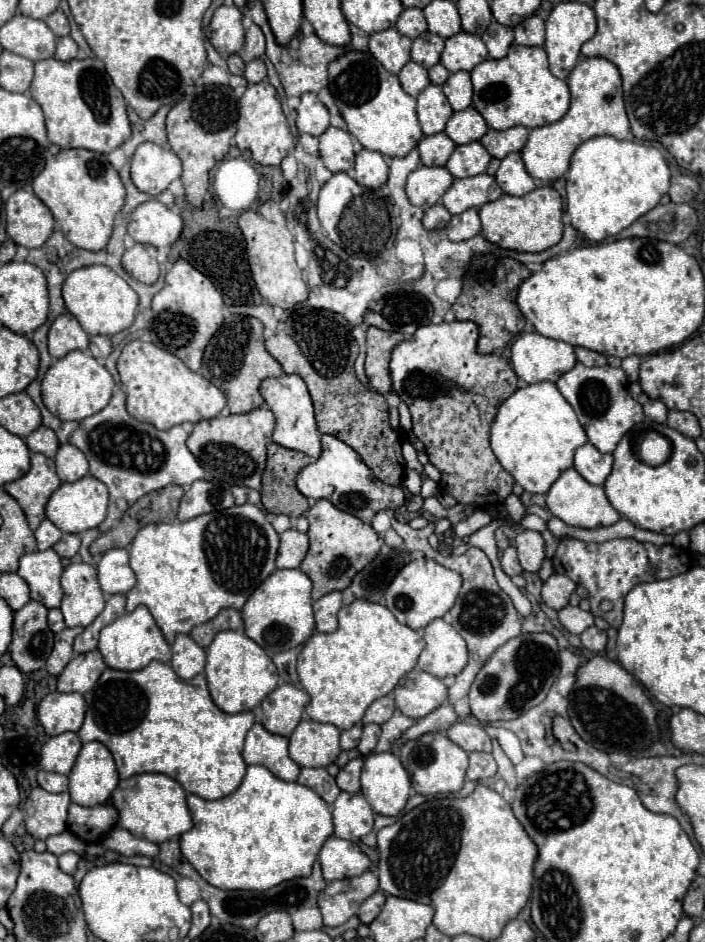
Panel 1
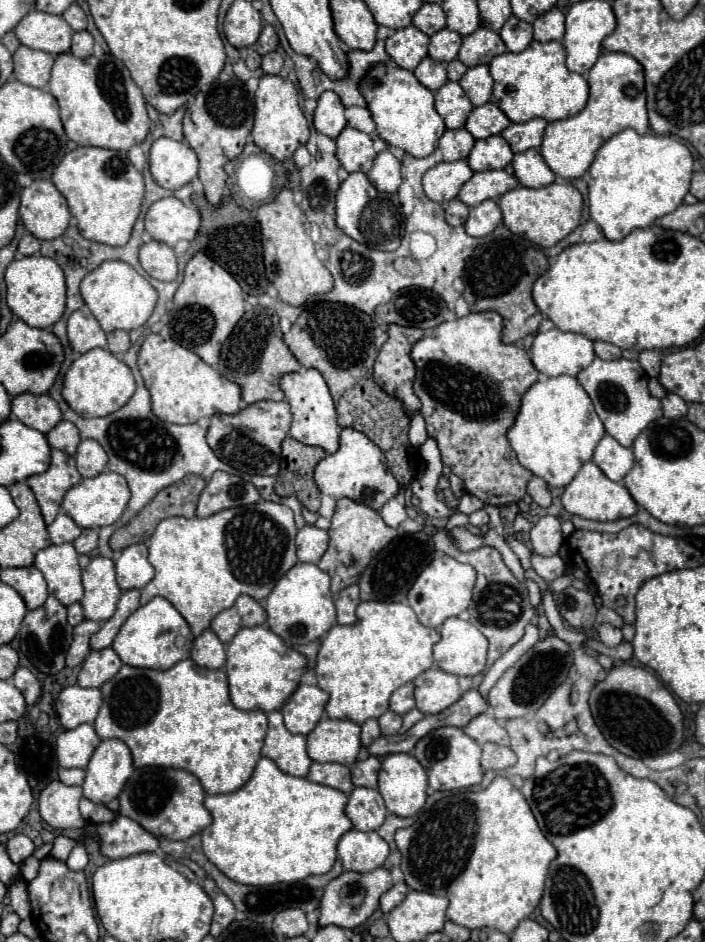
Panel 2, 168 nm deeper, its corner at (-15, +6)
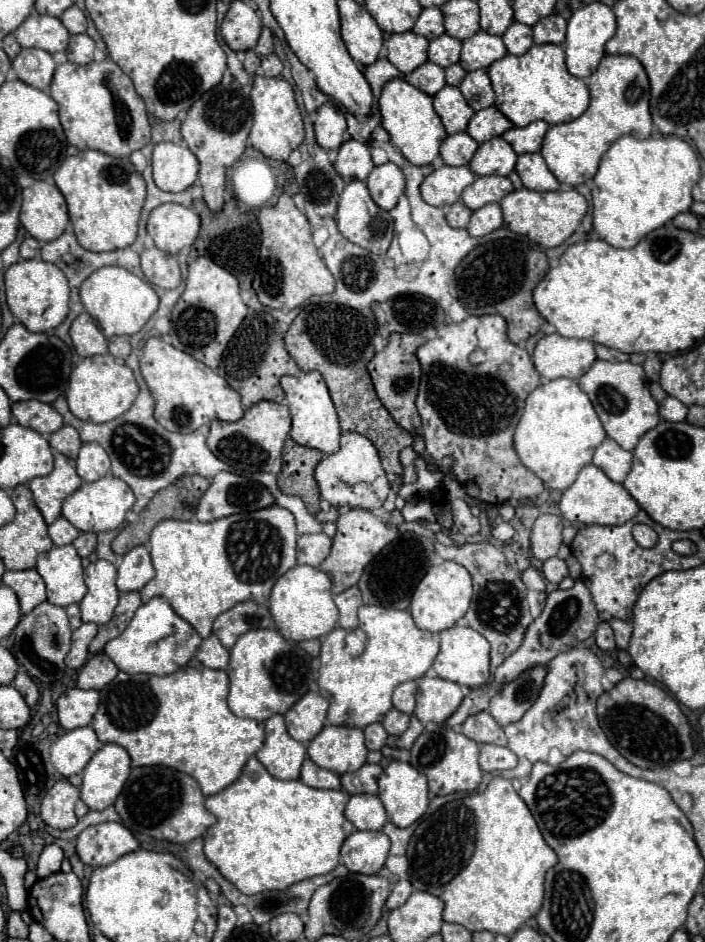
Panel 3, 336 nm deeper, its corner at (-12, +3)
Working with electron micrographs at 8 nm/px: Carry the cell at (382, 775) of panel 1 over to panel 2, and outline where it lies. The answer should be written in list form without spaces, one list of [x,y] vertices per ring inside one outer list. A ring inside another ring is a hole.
[[[390,754],[382,758],[378,782],[388,812],[400,818],[414,816],[426,802],[428,776],[412,754]]]

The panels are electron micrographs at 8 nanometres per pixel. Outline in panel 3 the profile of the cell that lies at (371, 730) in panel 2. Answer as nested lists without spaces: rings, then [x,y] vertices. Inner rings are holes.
[[[381,723],[367,725],[363,729],[363,733],[365,733],[365,745],[367,745],[367,749],[381,749],[387,743],[387,731],[383,729]]]

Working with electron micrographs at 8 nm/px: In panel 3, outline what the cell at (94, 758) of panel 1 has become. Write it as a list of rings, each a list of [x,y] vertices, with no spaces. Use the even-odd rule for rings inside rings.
[[[103,745],[83,769],[81,799],[89,809],[97,811],[113,805],[129,773],[129,753],[121,745]]]

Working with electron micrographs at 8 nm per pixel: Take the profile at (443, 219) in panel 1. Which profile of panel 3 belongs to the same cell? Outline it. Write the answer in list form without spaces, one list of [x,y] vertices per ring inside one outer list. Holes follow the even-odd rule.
[[[457,201],[447,209],[447,223],[451,227],[467,227],[471,213],[473,211],[463,201]]]

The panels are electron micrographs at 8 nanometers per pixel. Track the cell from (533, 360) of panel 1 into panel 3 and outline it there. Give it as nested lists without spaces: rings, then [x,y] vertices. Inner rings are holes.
[[[544,317],[543,320],[544,325],[552,327],[542,327],[545,335],[543,339],[539,339],[533,353],[535,369],[545,379],[557,379],[557,377],[579,379],[597,359],[595,345],[583,339],[561,337],[555,325],[549,323]]]

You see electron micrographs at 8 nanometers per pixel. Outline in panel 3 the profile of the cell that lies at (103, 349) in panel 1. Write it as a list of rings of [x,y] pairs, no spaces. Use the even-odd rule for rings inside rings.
[[[111,337],[109,339],[109,353],[117,359],[125,359],[131,351],[131,345],[129,345],[129,339],[127,337]]]

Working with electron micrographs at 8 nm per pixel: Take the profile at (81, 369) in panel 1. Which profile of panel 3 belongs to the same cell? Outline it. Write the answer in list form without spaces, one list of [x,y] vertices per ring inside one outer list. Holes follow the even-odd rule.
[[[105,353],[105,355],[93,355],[83,359],[71,371],[69,389],[65,395],[67,395],[67,405],[75,417],[91,423],[107,423],[119,417],[121,413],[125,413],[135,401],[137,393],[139,387],[135,383],[133,371],[127,365],[115,361],[109,353]]]

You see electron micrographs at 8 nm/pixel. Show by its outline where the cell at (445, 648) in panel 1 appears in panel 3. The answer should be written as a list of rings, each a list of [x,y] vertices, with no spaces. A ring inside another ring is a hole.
[[[465,615],[453,627],[441,631],[441,649],[433,661],[433,669],[439,677],[467,687],[485,685],[489,681],[489,643],[481,633],[469,627]]]

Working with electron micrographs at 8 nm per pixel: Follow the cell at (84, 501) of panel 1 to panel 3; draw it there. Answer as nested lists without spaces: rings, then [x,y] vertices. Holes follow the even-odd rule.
[[[107,475],[93,483],[83,483],[73,495],[69,495],[63,501],[63,517],[71,521],[71,525],[75,525],[79,531],[111,531],[125,521],[125,513],[133,507],[133,503],[135,495],[129,485],[113,475]]]

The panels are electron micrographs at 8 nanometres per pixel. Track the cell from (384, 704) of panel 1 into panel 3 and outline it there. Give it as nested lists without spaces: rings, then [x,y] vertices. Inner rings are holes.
[[[407,681],[407,683],[401,683],[395,693],[393,693],[393,707],[401,713],[413,713],[415,709],[415,691],[417,691],[417,685],[415,681]]]

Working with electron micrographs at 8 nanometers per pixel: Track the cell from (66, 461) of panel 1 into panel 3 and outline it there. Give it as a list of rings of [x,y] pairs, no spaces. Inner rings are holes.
[[[83,443],[77,457],[77,473],[83,481],[97,481],[111,469],[109,455],[97,443]]]

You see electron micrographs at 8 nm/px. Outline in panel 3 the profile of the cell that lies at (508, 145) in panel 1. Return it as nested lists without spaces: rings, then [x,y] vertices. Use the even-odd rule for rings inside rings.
[[[533,121],[527,127],[513,127],[513,129],[505,131],[501,137],[513,147],[513,151],[517,155],[521,155],[521,153],[537,153],[541,149],[543,135],[545,135],[547,127],[549,125],[545,121]]]

